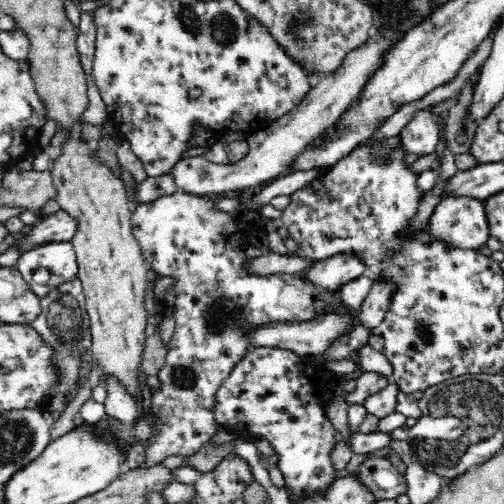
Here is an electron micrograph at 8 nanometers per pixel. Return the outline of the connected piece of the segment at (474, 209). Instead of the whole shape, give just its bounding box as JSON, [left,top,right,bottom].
[428,195,491,249]

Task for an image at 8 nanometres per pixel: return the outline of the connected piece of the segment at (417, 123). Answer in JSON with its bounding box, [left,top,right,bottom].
[399,105,440,154]

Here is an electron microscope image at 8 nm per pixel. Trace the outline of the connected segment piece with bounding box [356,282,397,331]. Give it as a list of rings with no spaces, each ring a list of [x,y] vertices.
[[[376,282],[372,285],[368,296],[356,310],[360,325],[370,331],[382,324],[389,305],[389,296],[394,289],[397,288],[393,284],[385,282]]]

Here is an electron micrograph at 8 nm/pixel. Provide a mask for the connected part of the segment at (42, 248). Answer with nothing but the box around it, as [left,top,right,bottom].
[15,241,79,300]

